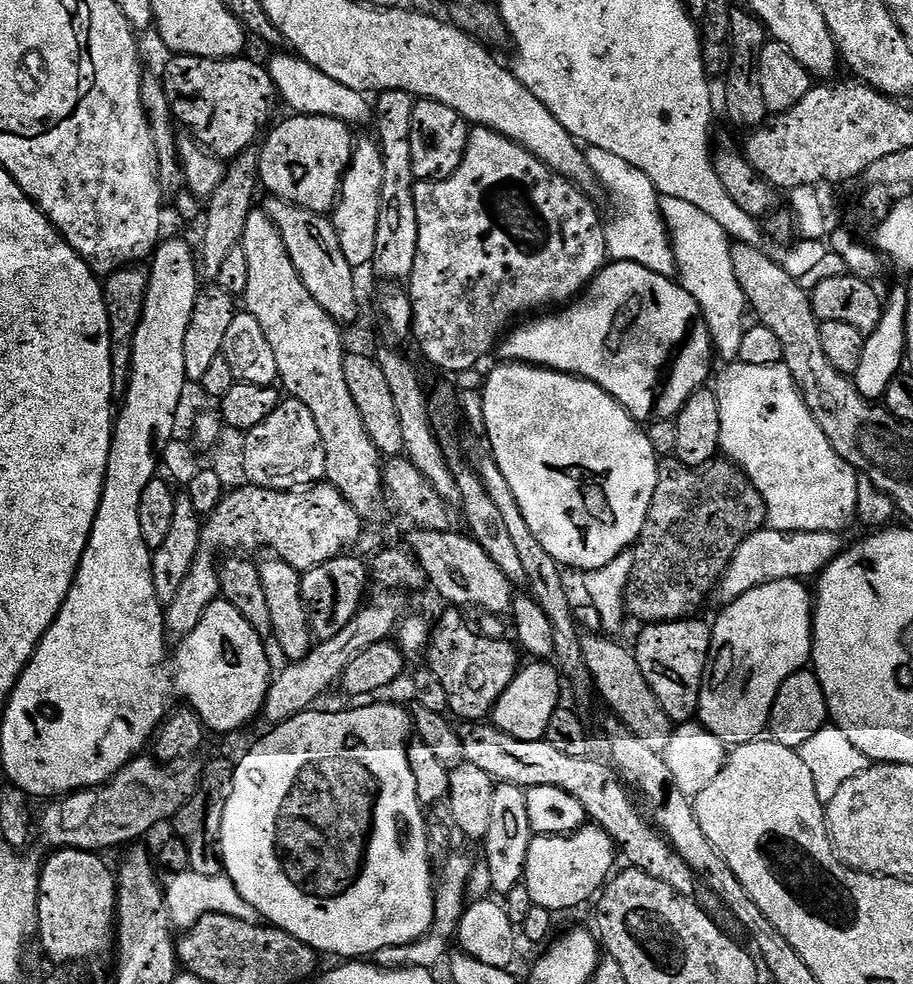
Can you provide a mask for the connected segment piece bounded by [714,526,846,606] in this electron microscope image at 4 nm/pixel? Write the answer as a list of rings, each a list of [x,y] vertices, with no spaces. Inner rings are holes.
[[[765,526],[759,532],[750,534],[742,546],[730,558],[730,566],[722,574],[716,586],[714,600],[720,606],[732,604],[742,594],[763,584],[779,580],[803,580],[819,577],[834,558],[838,558],[846,547],[845,537],[839,532],[779,532],[777,528]]]

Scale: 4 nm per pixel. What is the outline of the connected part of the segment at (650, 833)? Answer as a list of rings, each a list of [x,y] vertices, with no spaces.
[[[465,721],[459,725],[458,733],[465,763],[485,770],[497,783],[518,785],[525,790],[534,786],[555,786],[570,793],[582,804],[585,815],[610,834],[629,867],[658,878],[658,882],[666,882],[666,886],[678,894],[691,897],[697,895],[698,877],[649,822],[639,805],[636,802],[634,804],[631,793],[609,763],[592,760],[590,756],[567,757],[545,740],[516,739],[486,722]]]

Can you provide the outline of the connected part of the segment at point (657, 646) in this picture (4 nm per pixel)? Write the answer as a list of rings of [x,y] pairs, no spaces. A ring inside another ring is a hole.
[[[700,618],[666,620],[663,624],[641,627],[640,637],[634,643],[638,666],[673,725],[695,721],[700,711],[700,691],[704,671],[708,669],[712,630],[707,623],[696,619]]]

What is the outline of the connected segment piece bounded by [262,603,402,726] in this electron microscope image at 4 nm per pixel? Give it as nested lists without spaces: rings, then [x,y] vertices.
[[[370,604],[361,607],[356,617],[346,626],[342,626],[342,630],[334,634],[334,638],[319,641],[303,658],[284,666],[288,668],[282,669],[277,676],[275,673],[274,679],[269,683],[268,697],[264,699],[262,709],[263,719],[268,719],[269,725],[283,724],[285,720],[291,720],[300,712],[309,711],[315,705],[312,703],[335,680],[337,683],[343,677],[346,666],[350,666],[350,662],[358,658],[358,654],[362,654],[366,646],[374,646],[378,642],[389,639],[397,631],[402,613],[392,604]]]

